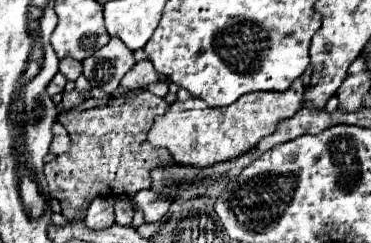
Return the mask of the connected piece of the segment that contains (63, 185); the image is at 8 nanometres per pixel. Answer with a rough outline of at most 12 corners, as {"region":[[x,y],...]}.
{"region":[[162,97],[89,98],[58,113],[70,149],[44,165],[76,219],[98,195],[150,189],[174,163],[146,139]]}

